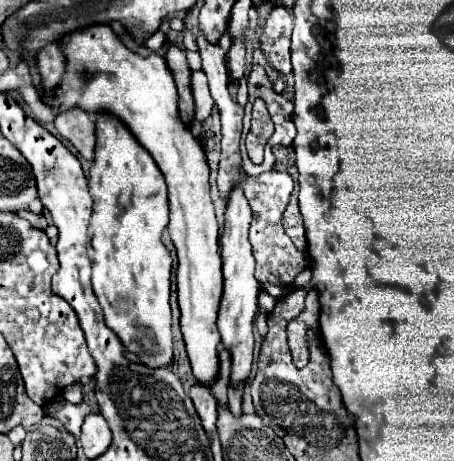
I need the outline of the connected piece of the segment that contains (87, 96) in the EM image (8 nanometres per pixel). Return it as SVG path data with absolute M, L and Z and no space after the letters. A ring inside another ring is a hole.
M91 25L81 29L79 33L71 33L71 37L63 37L65 53L69 53L69 73L61 83L61 101L57 103L57 113L81 107L89 113L105 111L119 117L137 137L137 141L151 153L157 167L161 169L167 191L169 191L169 225L167 231L171 241L177 249L177 293L179 293L179 307L181 307L181 331L187 345L189 361L193 367L193 375L197 383L209 387L217 379L219 359L217 359L217 345L221 343L217 331L217 309L219 299L223 293L223 277L221 277L221 257L219 257L219 227L215 219L215 209L209 197L209 165L205 159L205 151L201 143L191 135L191 131L183 125L177 117L177 89L173 83L173 75L165 63L165 59L157 53L147 57L133 53L123 45L123 41L113 33L109 25Z

